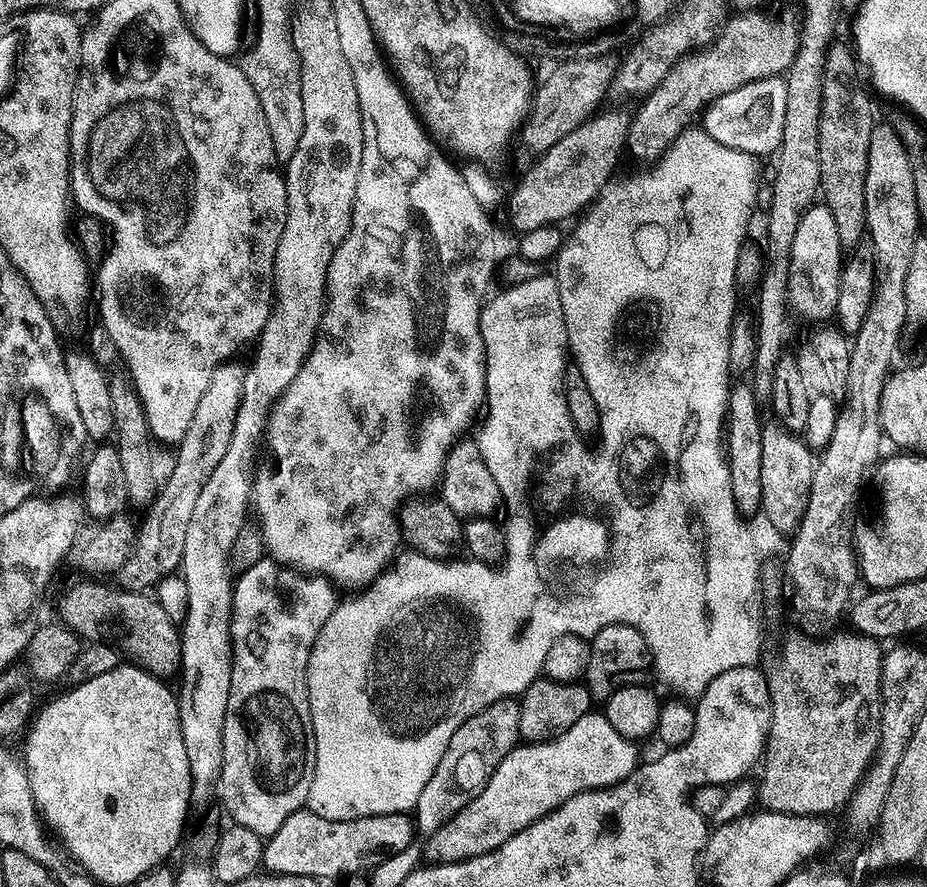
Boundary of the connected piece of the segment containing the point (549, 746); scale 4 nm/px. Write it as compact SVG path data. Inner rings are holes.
M589 710L585 716L578 718L578 722L574 722L574 726L566 730L566 734L557 736L555 740L521 743L510 754L506 754L506 758L502 758L484 789L474 799L429 835L432 837L429 838L424 852L432 864L457 864L486 854L502 846L502 842L514 838L514 834L526 830L526 826L530 826L538 818L562 806L562 802L566 802L574 794L588 792L592 788L610 788L626 779L638 766L636 748L633 741L618 734L618 730L614 730L607 718L596 710Z

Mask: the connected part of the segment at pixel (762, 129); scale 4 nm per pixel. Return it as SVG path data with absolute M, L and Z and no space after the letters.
M771 76L765 80L752 80L712 101L702 113L702 127L722 146L749 152L763 158L767 152L775 153L782 142L782 126L786 122L786 79Z

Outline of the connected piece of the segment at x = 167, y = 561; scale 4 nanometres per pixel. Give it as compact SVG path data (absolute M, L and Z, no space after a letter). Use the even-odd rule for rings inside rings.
M225 361L215 368L211 380L207 384L206 392L202 394L202 399L198 402L198 407L194 412L194 418L191 419L190 426L186 434L176 446L174 456L174 470L169 476L165 477L161 489L157 492L155 500L150 504L150 514L146 515L144 522L137 536L133 539L132 549L126 561L116 571L114 579L117 587L123 591L145 591L155 587L161 579L168 575L173 575L180 567L183 558L186 533L190 524L191 515L194 514L195 503L199 494L202 492L202 486L213 474L218 462L222 460L226 449L230 444L230 437L233 434L234 420L237 416L237 410L240 406L241 396L244 390L245 367L236 364L237 361Z

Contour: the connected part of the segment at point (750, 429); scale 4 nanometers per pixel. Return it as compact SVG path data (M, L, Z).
M733 383L728 394L728 414L726 417L726 463L730 470L730 494L734 494L734 506L741 517L749 518L761 511L762 502L762 430L760 420L761 401L757 400L751 383Z

